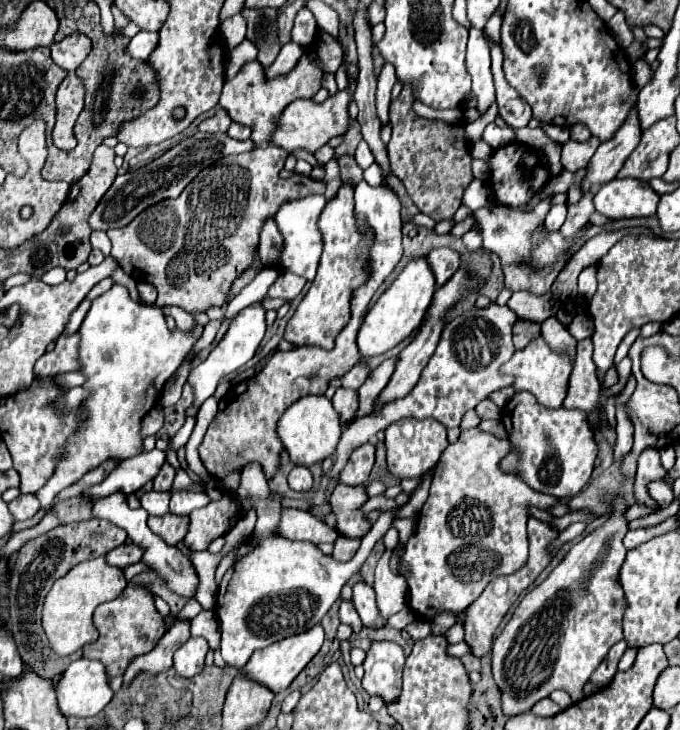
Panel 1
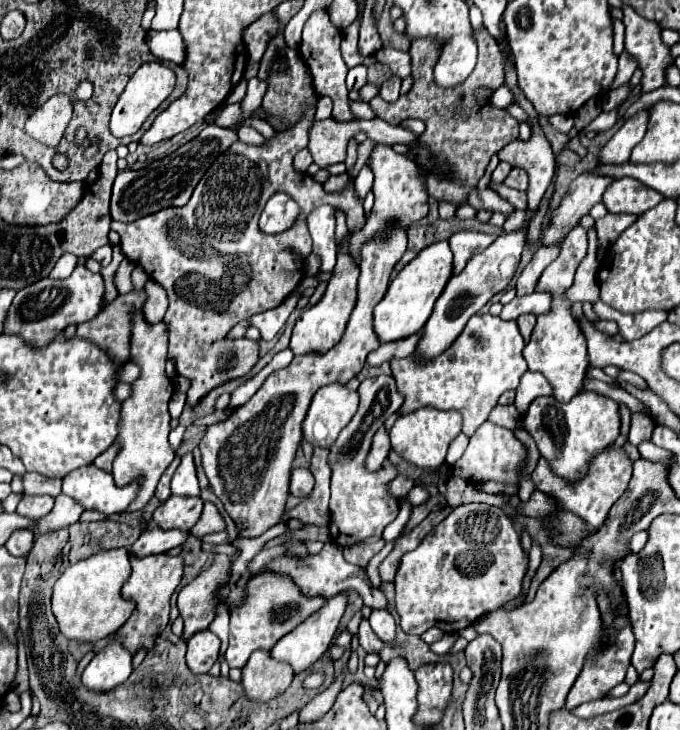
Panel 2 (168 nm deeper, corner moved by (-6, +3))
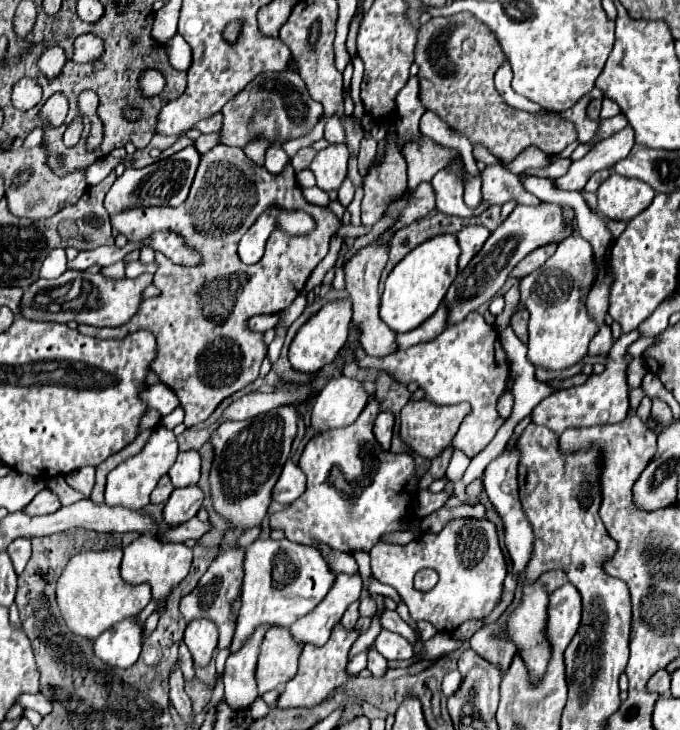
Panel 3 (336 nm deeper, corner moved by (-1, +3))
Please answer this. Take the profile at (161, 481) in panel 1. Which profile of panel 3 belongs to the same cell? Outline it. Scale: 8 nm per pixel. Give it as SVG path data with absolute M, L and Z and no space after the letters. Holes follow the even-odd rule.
M166 474L166 476L160 478L158 486L152 490L150 502L152 502L152 504L162 504L162 502L166 502L168 496L172 494L172 490L174 490L174 486L172 486L172 482L170 482L170 476Z

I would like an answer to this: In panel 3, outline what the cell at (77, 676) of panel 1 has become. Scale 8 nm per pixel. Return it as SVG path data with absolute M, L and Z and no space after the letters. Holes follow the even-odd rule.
M136 618L118 622L108 632L100 634L94 640L94 654L110 668L128 668L132 666L142 648L142 626L136 624Z

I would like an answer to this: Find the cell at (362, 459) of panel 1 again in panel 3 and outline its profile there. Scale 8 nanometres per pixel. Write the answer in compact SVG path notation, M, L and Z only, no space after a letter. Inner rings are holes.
M380 412L376 418L376 424L374 424L374 436L380 442L382 450L390 448L392 430L394 430L394 416L390 412Z

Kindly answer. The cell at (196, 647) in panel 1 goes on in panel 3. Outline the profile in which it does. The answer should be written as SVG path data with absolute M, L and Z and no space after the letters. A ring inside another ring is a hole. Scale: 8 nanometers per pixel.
M192 620L184 632L184 642L192 654L194 668L204 668L216 650L218 630L210 620Z

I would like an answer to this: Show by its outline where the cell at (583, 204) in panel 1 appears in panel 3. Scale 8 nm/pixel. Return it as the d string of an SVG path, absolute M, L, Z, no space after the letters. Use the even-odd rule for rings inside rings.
M568 236L546 264L520 282L520 298L530 312L528 358L542 370L564 370L586 356L586 348L598 326L588 318L584 302L592 284L592 248L582 236Z

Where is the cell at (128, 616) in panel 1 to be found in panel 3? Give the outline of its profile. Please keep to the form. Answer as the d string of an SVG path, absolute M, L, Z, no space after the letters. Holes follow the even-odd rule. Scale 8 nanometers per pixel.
M142 534L140 538L136 538L132 544L128 544L124 548L120 576L126 584L132 584L132 586L134 584L150 584L152 600L158 604L156 612L164 614L166 598L174 590L174 586L178 586L186 578L190 564L192 564L192 550L186 544L162 544L154 536Z

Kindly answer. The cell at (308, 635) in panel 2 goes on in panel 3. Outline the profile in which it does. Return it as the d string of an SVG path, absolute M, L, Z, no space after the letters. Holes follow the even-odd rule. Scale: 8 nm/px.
M338 574L338 582L334 582L330 596L326 596L322 600L322 604L318 604L318 608L314 608L314 612L302 616L288 628L294 642L300 646L304 646L304 644L322 646L328 640L332 628L340 622L346 608L358 600L360 590L362 590L360 576Z

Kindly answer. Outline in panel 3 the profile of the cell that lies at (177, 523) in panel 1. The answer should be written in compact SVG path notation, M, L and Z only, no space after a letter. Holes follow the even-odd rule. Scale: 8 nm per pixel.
M198 486L176 488L164 506L164 512L162 512L164 522L168 526L178 526L178 524L184 524L186 520L194 518L202 506L202 498L204 496Z

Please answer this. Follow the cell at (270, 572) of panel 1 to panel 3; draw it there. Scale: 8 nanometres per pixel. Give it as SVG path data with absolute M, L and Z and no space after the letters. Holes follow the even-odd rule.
M260 624L244 642L238 652L232 652L224 666L224 688L226 688L226 702L236 710L248 706L256 696L254 684L254 664L258 660L260 642L264 634L274 628L272 624Z

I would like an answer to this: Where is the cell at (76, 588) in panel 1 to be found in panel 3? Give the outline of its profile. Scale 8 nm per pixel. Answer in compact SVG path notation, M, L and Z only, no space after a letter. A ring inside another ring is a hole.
M120 548L104 552L82 552L76 554L64 568L56 584L56 604L60 608L64 624L72 634L96 640L114 624L136 616L150 602L148 584L130 586L120 578L120 560Z

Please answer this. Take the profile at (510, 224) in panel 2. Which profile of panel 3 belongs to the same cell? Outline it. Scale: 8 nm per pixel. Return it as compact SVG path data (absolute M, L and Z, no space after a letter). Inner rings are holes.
M466 226L462 228L456 238L458 238L458 246L462 250L460 260L458 260L458 268L466 268L466 264L472 260L474 254L478 254L478 250L484 246L484 242L488 240L490 230L484 226Z

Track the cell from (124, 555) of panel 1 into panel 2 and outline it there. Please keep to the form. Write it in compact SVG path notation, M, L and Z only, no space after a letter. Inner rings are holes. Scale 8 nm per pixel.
M153 526L151 530L143 532L139 536L139 540L133 544L131 552L135 552L135 556L149 556L149 554L161 554L161 552L169 552L181 544L185 544L185 540L189 538L189 532L183 530L159 530L157 526Z

